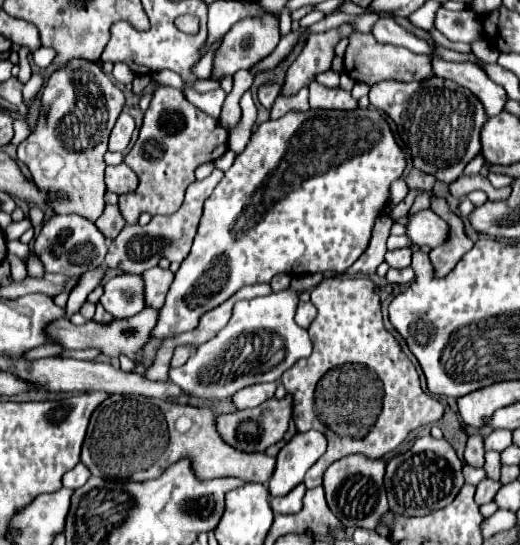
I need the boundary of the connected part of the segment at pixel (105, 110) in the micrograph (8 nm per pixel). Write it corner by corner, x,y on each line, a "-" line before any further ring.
69,61
65,67
55,71
45,87
41,89
41,101
47,107
47,117
39,117
35,131
19,145
19,159
29,167
35,183
47,193
47,205
57,215
75,213
89,221
97,221
105,207
105,161
107,139
115,119
125,107
123,91
91,61

